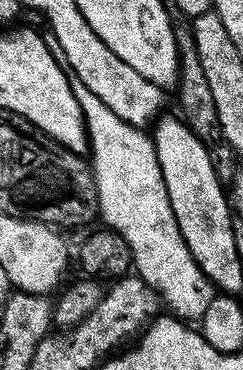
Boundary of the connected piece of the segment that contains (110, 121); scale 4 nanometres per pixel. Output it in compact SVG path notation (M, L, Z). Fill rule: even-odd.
M74 75L69 76L69 85L75 94L75 102L83 110L85 129L89 135L89 152L93 180L97 183L97 211L104 227L112 228L127 242L133 255L133 268L142 282L149 284L161 297L164 307L172 315L186 321L200 321L201 315L211 306L211 298L215 292L207 286L207 279L200 266L193 260L191 250L186 246L172 213L171 202L164 188L163 174L160 173L159 160L156 158L156 146L153 145L150 133L137 128L133 124L123 122L115 110L111 110L96 94L91 94L83 82Z

